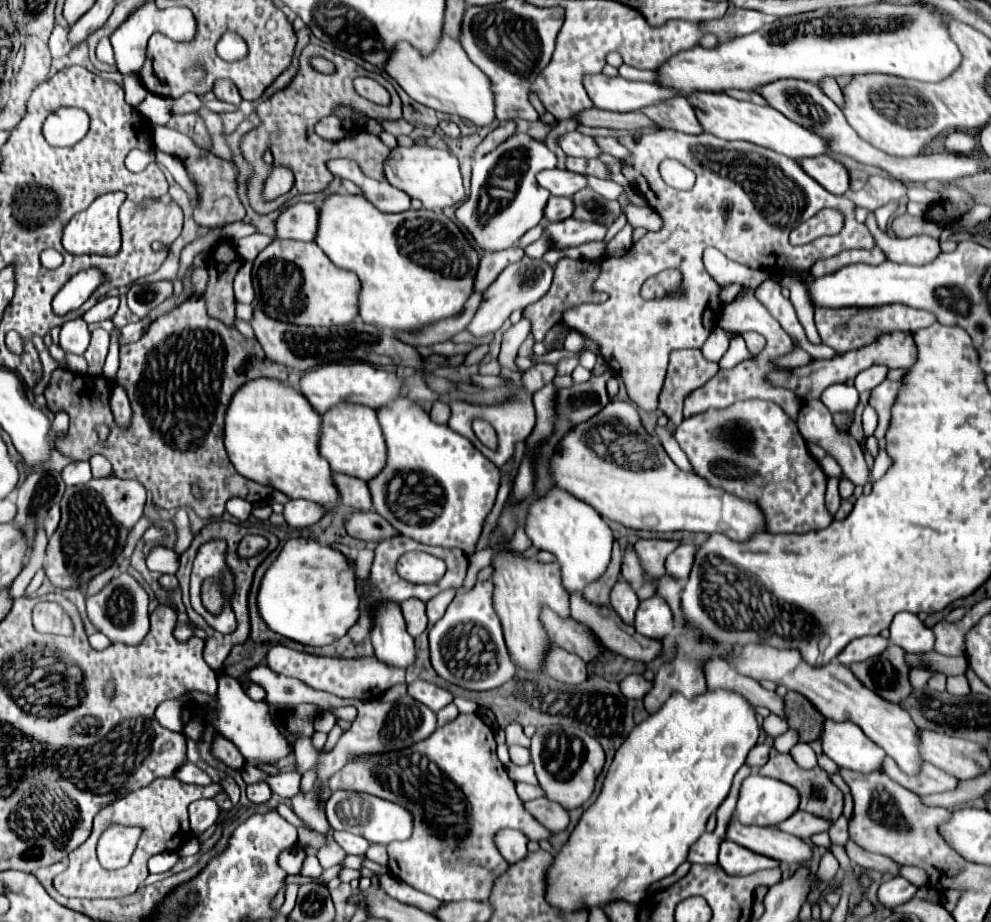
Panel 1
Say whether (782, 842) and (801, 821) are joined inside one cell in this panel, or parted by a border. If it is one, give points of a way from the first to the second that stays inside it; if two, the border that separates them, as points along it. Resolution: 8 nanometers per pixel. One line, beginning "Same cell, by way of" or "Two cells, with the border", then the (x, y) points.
Two cells, with the border (776, 826), (777, 829), (780, 829), (785, 833), (795, 835), (795, 837), (798, 837), (803, 841), (809, 841)

